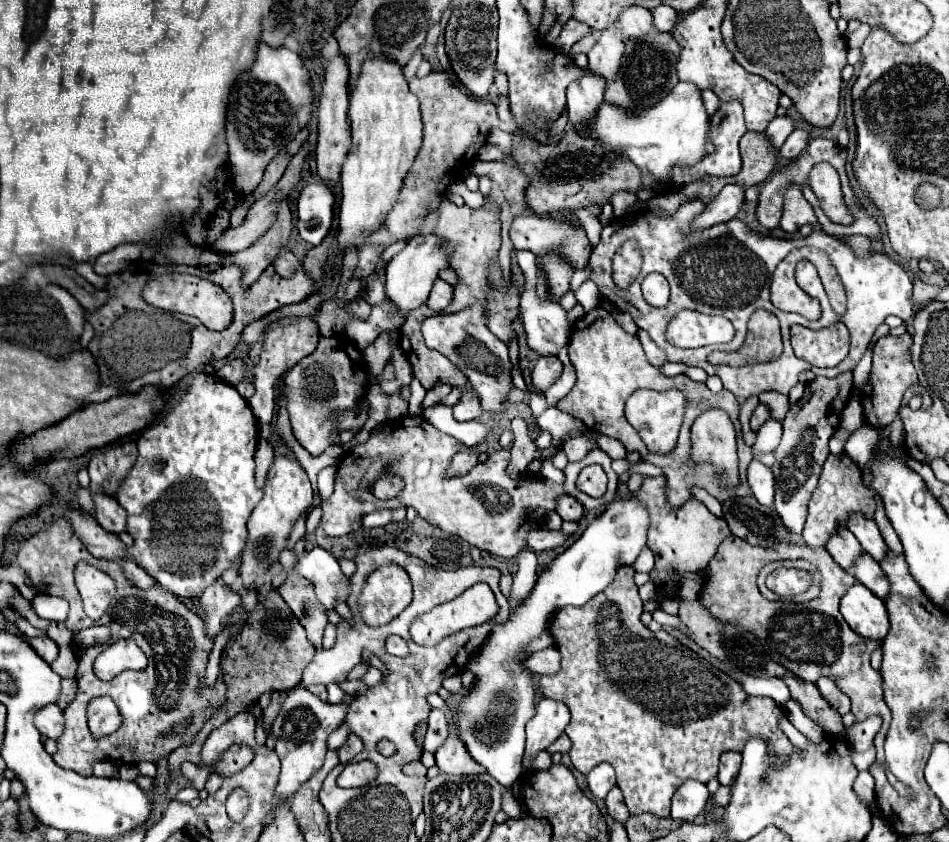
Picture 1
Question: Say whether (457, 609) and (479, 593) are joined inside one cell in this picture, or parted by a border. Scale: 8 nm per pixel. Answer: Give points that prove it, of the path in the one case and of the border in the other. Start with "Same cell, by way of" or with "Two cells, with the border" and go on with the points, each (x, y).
Same cell, by way of (468, 599)

